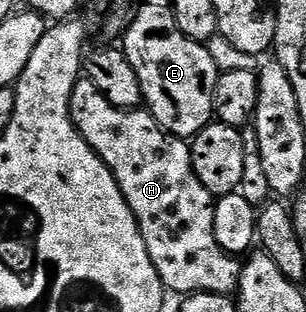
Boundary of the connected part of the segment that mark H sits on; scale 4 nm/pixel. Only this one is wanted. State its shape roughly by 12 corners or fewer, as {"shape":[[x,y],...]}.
{"shape":[[90,78],[71,120],[115,176],[164,289],[234,293],[190,143]]}

